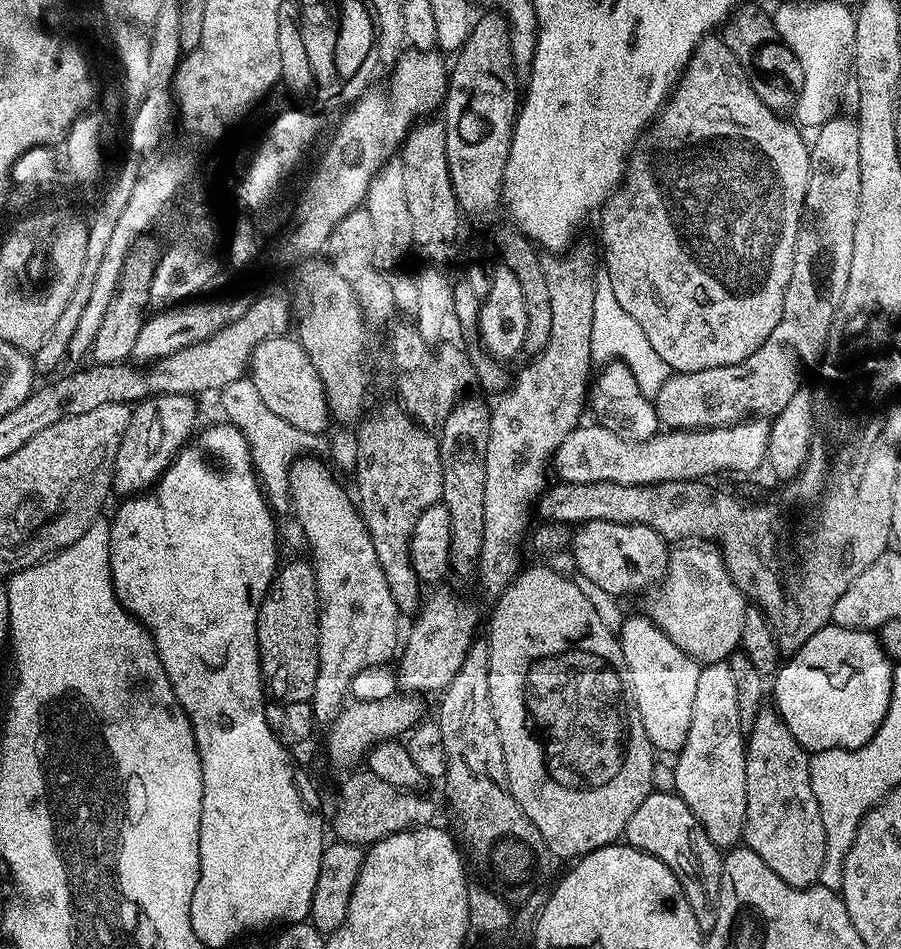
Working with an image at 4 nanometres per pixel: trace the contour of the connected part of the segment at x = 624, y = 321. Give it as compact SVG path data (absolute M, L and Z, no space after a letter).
M603 270L597 271L594 286L594 326L590 330L590 354L596 362L619 362L626 365L649 398L655 397L656 392L662 390L670 375L670 369L654 351L654 346L650 346L642 326L638 326L638 322L634 322L634 318L622 310L614 295L614 286L610 286L610 274Z

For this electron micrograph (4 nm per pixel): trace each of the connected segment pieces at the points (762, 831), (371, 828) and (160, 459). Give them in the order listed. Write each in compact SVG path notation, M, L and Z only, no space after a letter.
M761 707L754 726L747 729L745 747L746 814L743 843L782 882L795 888L811 888L822 874L822 862L826 862L826 826L822 826L822 810L818 810L818 798L814 798L814 786L810 782L810 756L790 734L786 722L776 713L775 707Z
M352 770L340 784L340 797L336 800L336 813L330 816L330 828L336 831L336 840L347 844L371 846L382 838L393 836L399 832L407 832L414 828L427 828L433 823L436 808L420 796L419 791L406 792L398 786L390 786L390 782L382 782L378 774L367 770Z
M162 392L159 396L146 397L133 407L130 426L126 426L126 434L122 434L112 467L111 487L120 491L121 497L128 498L151 489L172 465L180 449L189 443L196 424L196 404L192 400L195 399L188 394Z

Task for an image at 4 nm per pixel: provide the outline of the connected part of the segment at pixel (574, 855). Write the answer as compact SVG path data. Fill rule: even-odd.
M527 567L517 575L516 579L510 581L510 583L505 586L503 592L501 592L499 596L495 597L493 604L496 605L493 606L492 617L488 620L488 637L486 637L486 643L488 645L490 706L492 707L492 713L494 714L494 722L498 726L498 738L502 738L502 754L504 755L504 761L506 762L506 778L508 779L506 787L508 791L511 792L512 797L514 797L518 802L518 806L524 809L524 813L528 819L528 824L531 825L531 827L536 827L537 834L544 839L544 841L542 841L543 847L547 849L553 857L561 856L562 859L568 860L567 862L572 862L579 857L590 854L594 850L598 850L602 846L615 844L621 839L621 837L623 837L624 831L626 830L626 822L630 822L630 818L633 816L634 810L638 810L638 806L642 806L642 802L646 802L646 798L654 790L652 775L654 774L655 766L658 763L658 756L653 749L650 738L646 734L646 730L642 726L642 718L636 712L630 699L629 689L626 687L625 681L622 679L621 673L625 671L624 655L620 649L620 642L617 633L606 630L606 625L598 619L598 614L594 614L594 606L590 606L590 601L587 600L586 594L582 594L582 590L578 590L575 579L573 579L571 575L569 577L563 576L562 573L555 572L552 568L526 568Z

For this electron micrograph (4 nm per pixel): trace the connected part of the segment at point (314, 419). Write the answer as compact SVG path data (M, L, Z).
M288 334L271 336L266 338L252 351L252 363L250 365L250 377L259 397L266 402L266 407L273 414L284 419L290 425L297 427L300 431L312 433L323 433L323 428L330 424L330 413L328 411L328 400L324 397L324 387L318 378L318 370L314 370L314 362L302 350L299 340Z

